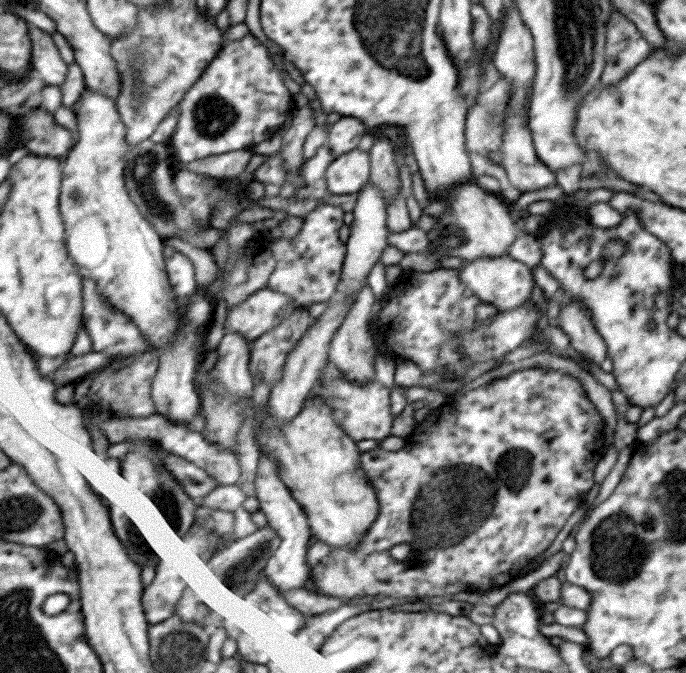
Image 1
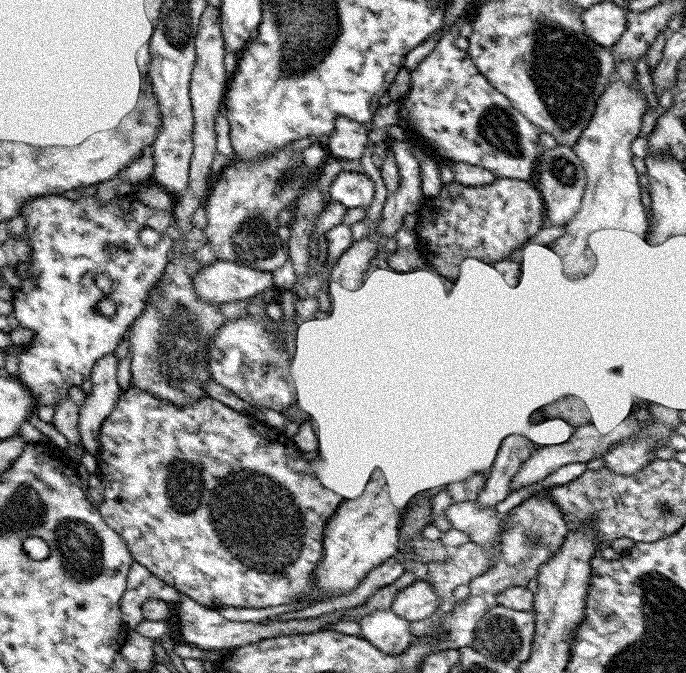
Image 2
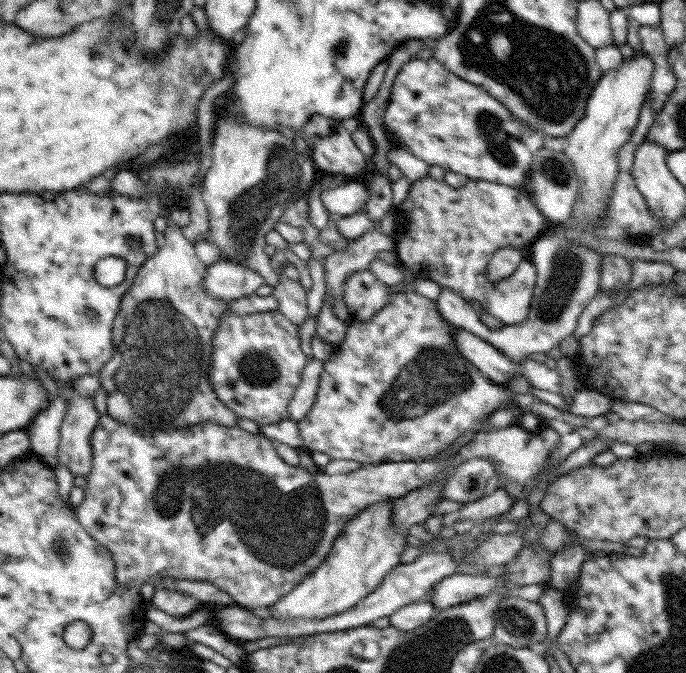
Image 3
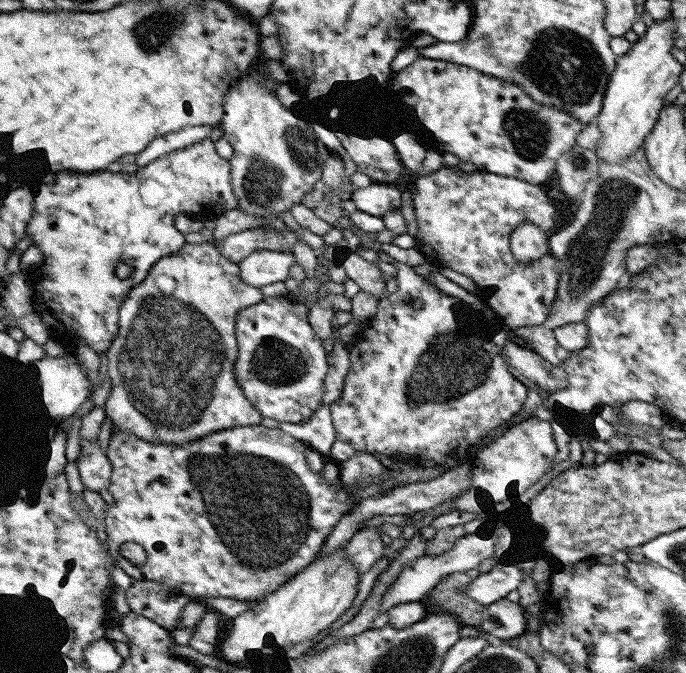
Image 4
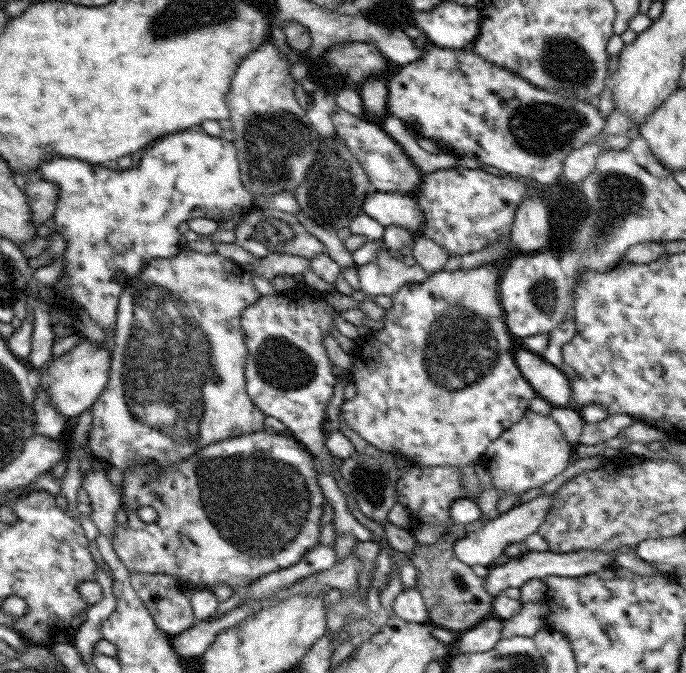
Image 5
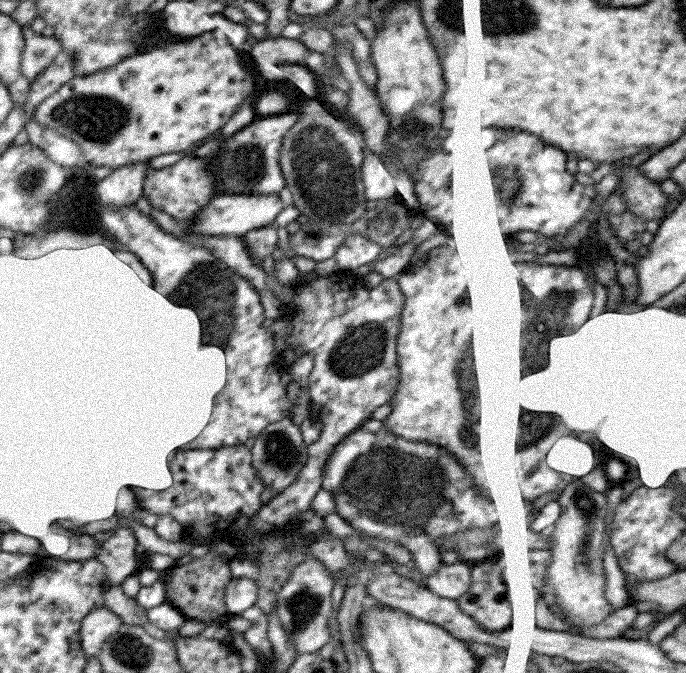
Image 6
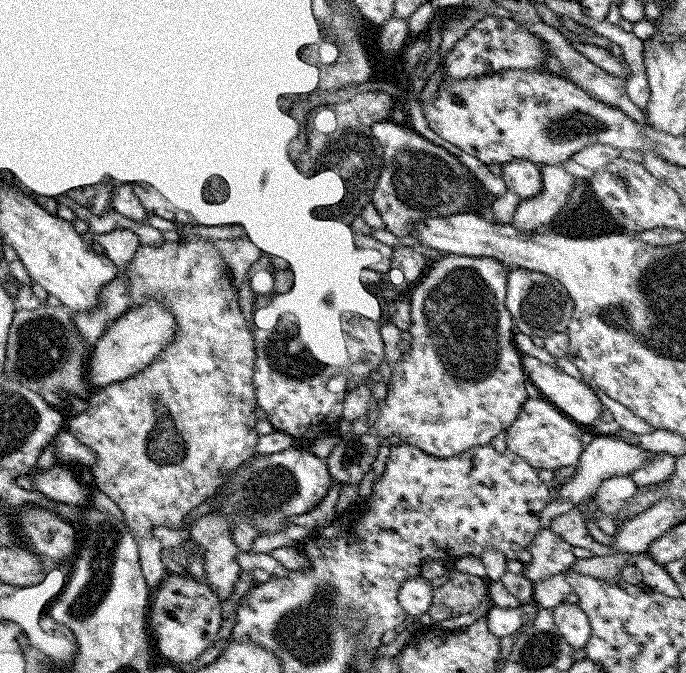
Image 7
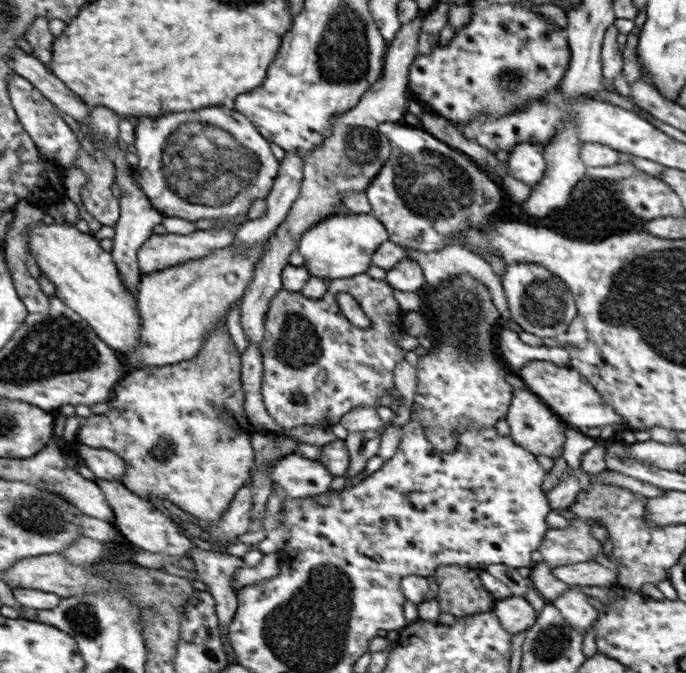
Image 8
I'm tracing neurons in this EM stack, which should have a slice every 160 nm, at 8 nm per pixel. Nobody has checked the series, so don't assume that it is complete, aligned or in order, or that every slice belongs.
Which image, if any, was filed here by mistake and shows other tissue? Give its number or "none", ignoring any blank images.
none

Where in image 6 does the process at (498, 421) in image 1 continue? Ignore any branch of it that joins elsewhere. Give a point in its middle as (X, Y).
(384, 487)

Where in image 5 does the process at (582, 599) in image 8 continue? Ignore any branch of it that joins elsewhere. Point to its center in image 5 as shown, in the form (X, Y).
(562, 667)

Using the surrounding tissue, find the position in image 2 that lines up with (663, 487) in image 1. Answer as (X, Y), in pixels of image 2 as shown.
(32, 497)

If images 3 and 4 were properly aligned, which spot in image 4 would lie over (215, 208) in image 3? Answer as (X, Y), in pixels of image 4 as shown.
(231, 203)

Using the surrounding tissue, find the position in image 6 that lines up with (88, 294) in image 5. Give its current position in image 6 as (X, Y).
(620, 304)

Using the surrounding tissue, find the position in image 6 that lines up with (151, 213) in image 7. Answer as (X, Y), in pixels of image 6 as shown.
(563, 223)

